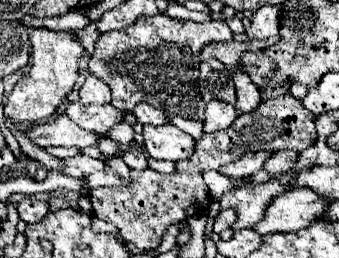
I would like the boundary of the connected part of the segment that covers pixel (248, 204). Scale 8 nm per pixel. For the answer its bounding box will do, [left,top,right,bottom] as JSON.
[219,170,300,230]

